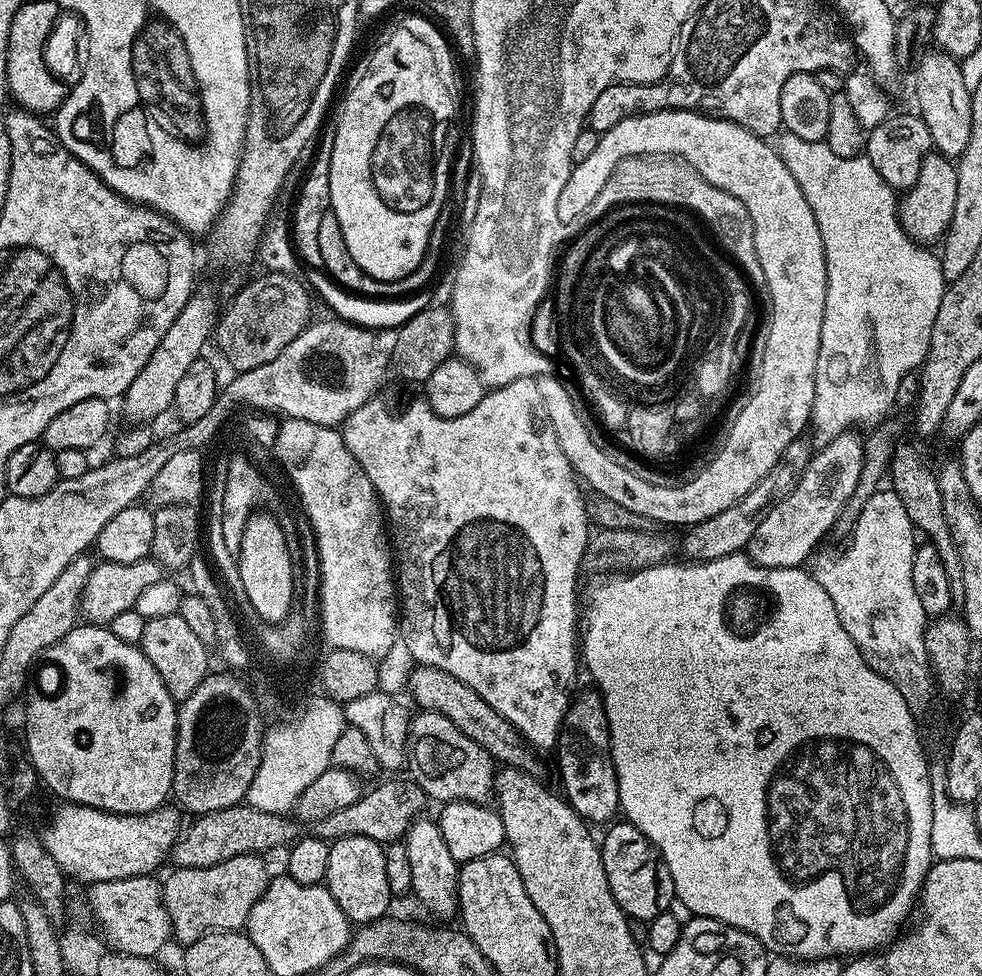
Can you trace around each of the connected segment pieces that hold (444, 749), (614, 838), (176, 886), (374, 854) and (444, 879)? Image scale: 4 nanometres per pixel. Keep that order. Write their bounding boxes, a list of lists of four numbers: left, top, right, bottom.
[[406,710,498,804],[599,822,676,921],[163,854,270,946],[323,837,394,926],[402,818,460,920]]

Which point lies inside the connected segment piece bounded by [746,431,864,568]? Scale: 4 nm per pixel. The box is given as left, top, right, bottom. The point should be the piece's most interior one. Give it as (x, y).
(788, 533)

